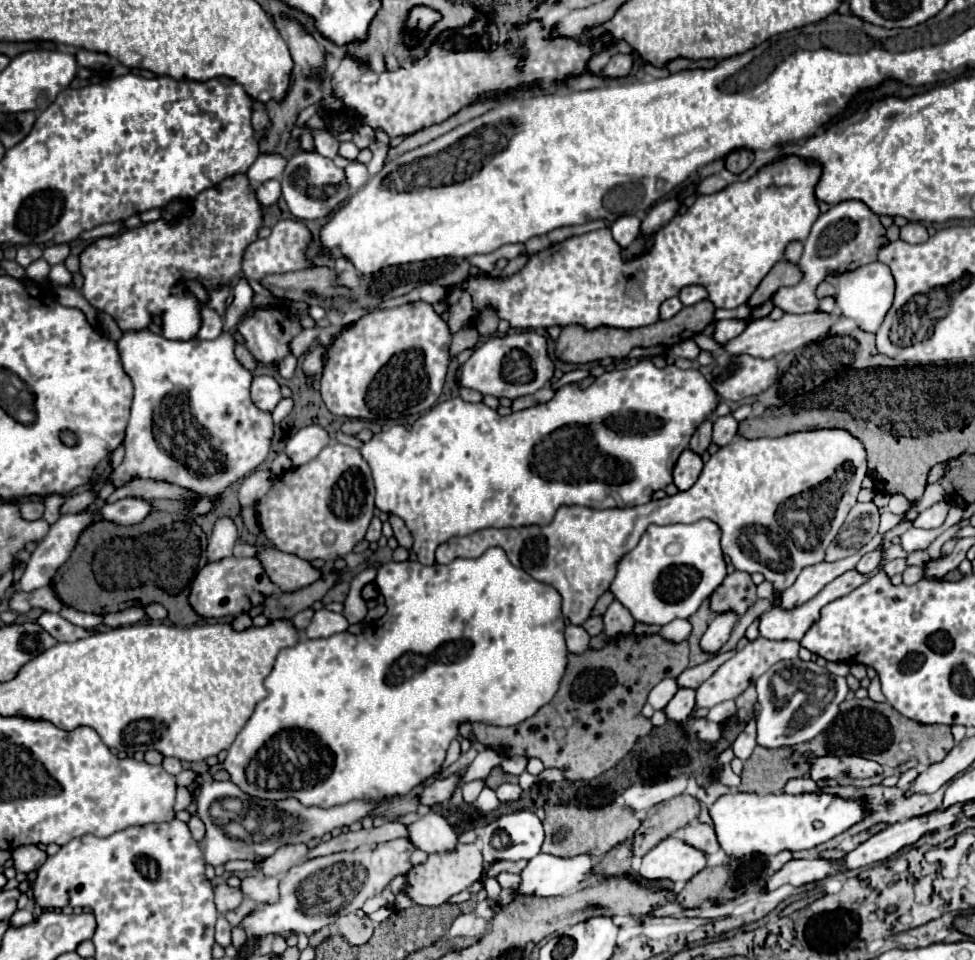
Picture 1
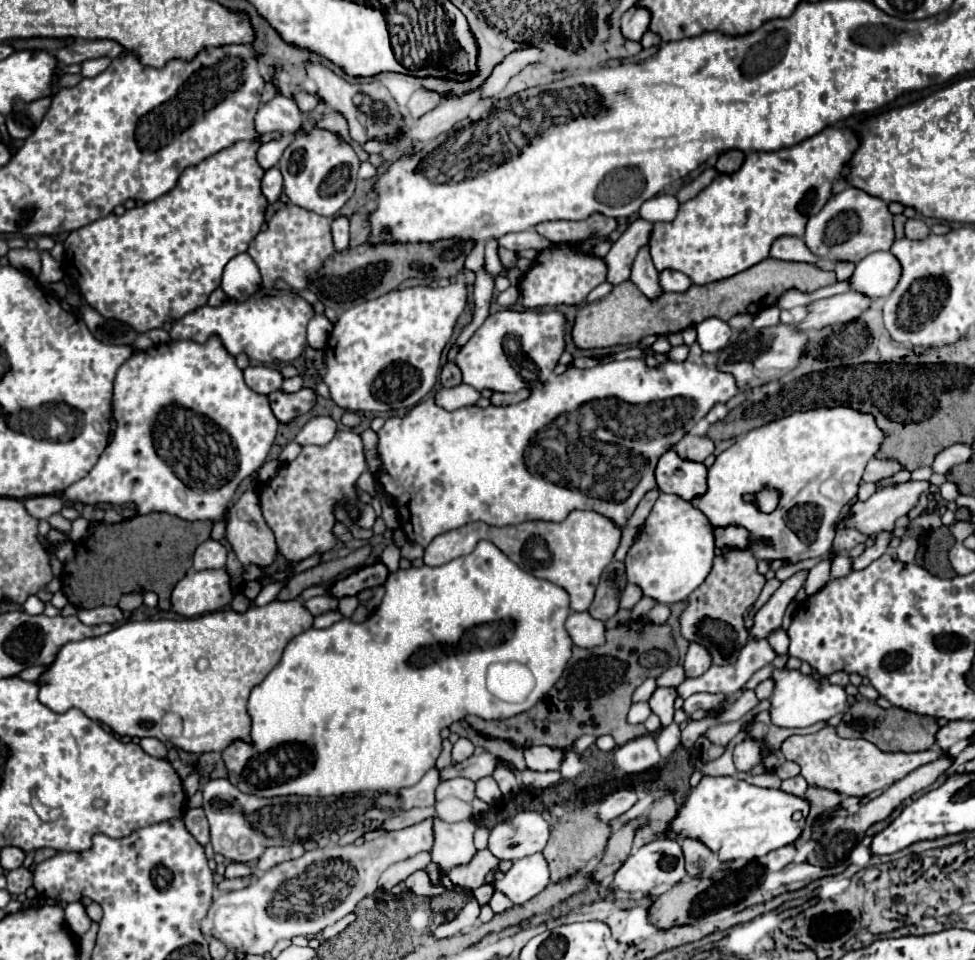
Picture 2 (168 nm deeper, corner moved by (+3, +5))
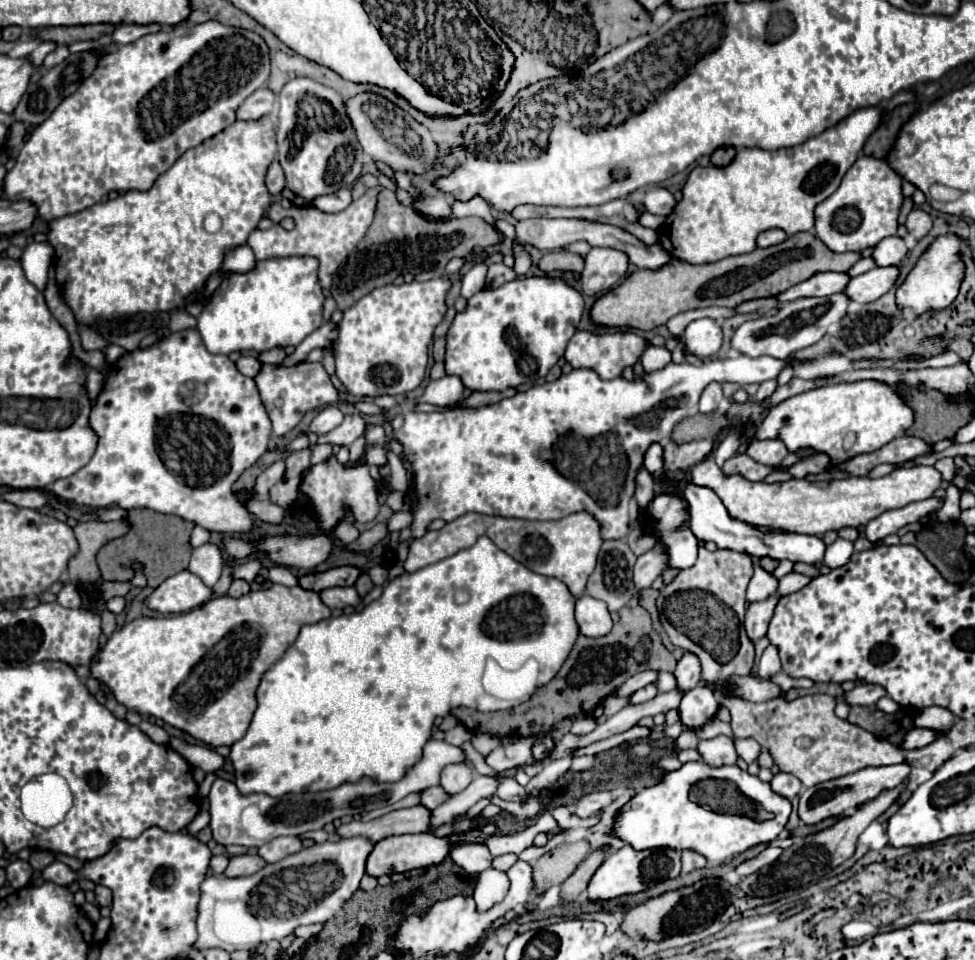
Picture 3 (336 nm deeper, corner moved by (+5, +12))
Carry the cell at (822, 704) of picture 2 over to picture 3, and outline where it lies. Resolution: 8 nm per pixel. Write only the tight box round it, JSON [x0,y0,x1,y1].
[845,684,887,706]

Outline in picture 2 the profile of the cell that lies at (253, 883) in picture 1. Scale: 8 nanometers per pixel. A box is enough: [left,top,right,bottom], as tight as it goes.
[225,863,257,881]

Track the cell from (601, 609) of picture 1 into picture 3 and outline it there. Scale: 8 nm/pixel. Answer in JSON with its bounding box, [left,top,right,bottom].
[635,468,655,508]

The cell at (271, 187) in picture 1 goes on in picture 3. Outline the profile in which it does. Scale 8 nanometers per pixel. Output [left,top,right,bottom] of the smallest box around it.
[267,160,285,194]

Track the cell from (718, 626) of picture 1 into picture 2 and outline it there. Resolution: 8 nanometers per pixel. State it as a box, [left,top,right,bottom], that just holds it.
[685,643,711,677]

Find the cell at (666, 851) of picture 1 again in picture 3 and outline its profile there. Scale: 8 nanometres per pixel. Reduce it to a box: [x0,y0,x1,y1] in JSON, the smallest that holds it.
[587,844,681,902]

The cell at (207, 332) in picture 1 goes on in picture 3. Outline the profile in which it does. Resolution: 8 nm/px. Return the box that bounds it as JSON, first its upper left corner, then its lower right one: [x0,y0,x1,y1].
[197,256,323,354]

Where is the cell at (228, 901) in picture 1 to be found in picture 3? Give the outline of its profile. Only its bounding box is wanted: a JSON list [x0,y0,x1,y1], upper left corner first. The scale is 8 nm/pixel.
[223,854,265,878]

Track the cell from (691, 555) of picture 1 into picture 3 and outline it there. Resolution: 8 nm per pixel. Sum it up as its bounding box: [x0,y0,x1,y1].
[649,494,699,568]

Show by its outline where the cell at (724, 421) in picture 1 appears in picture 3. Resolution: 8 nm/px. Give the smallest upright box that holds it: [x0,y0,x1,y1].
[699,384,723,412]

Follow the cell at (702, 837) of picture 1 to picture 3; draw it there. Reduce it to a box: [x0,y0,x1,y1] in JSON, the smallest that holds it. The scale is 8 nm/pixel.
[681,850,707,874]

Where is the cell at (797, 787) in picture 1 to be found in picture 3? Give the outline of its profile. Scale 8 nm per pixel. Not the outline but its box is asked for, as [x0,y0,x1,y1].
[771,772,803,800]

